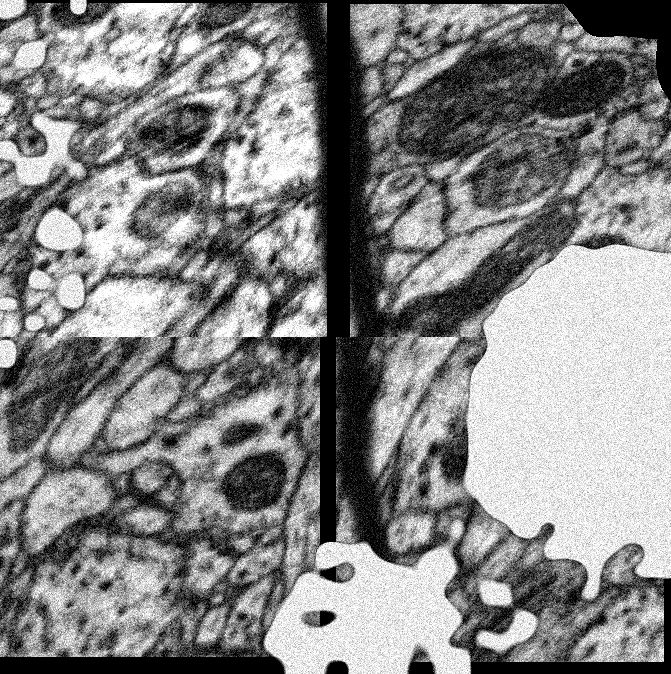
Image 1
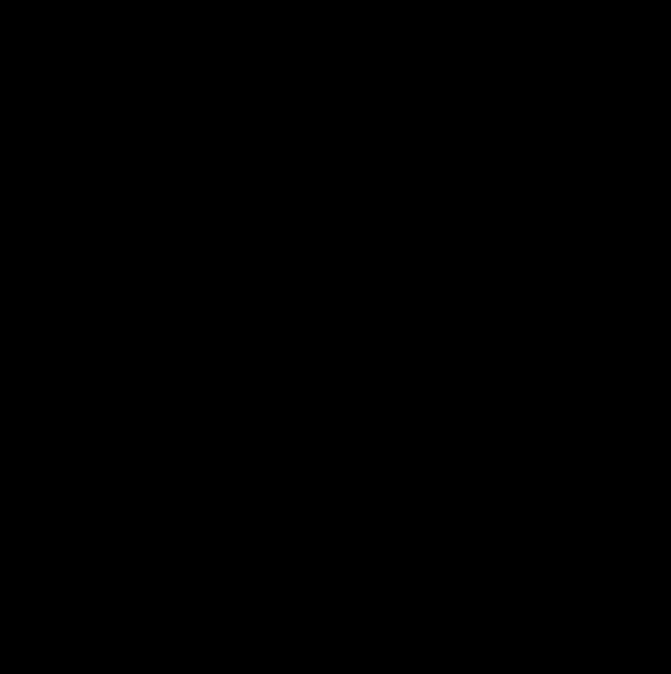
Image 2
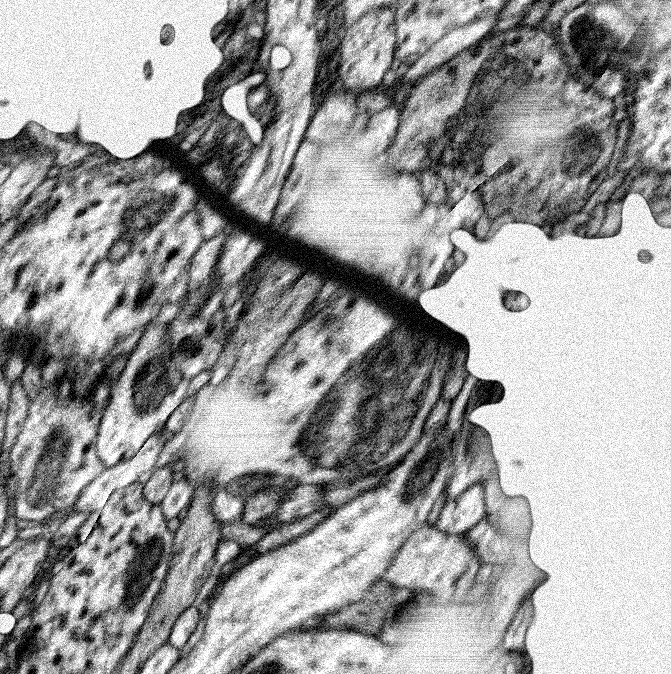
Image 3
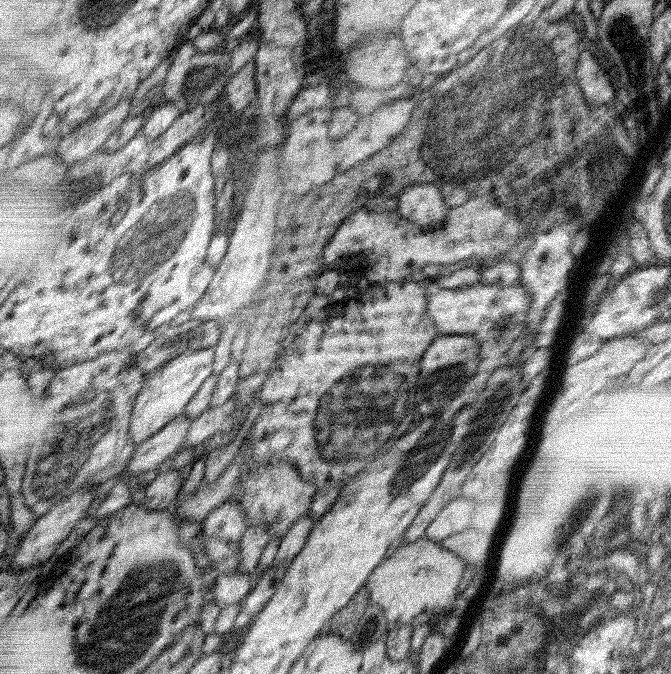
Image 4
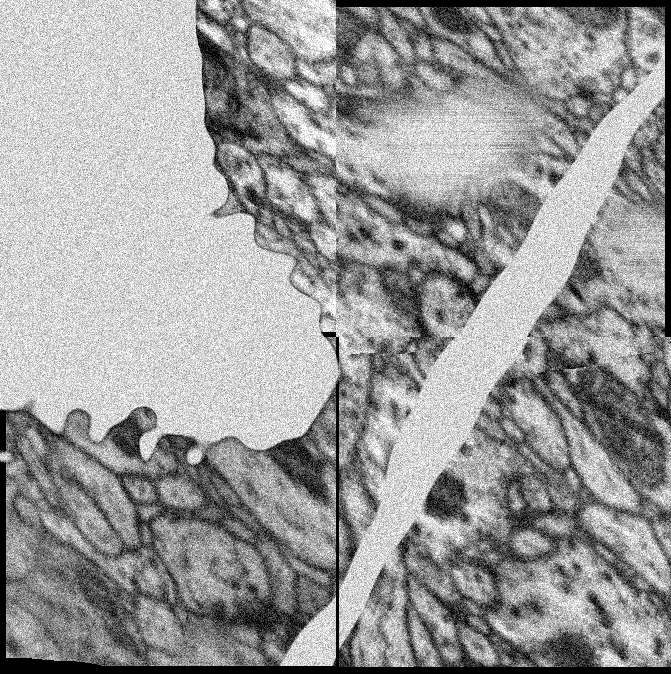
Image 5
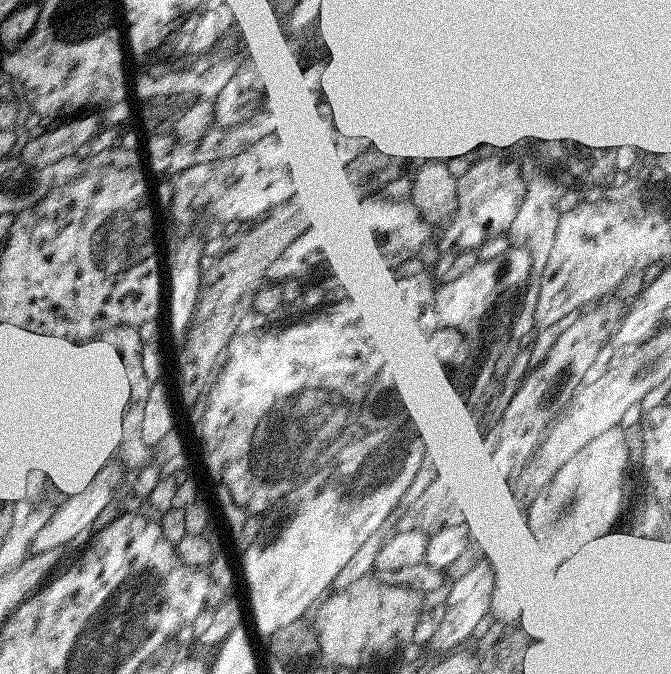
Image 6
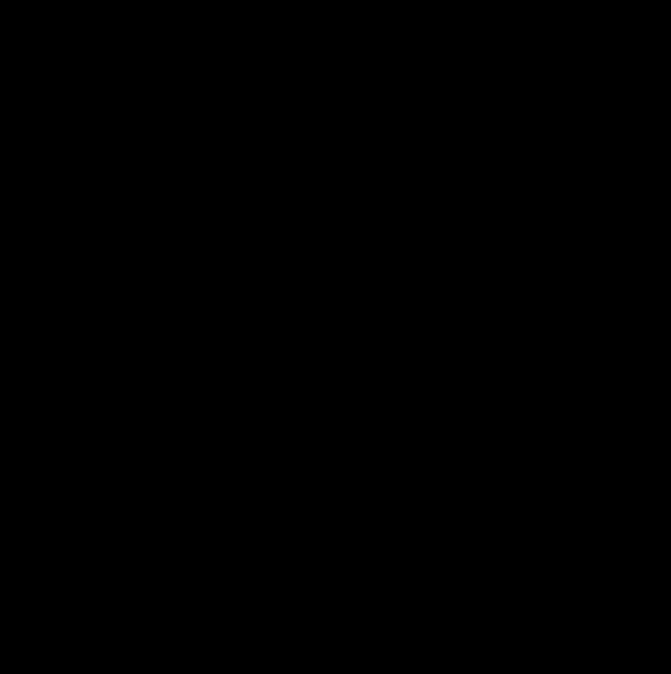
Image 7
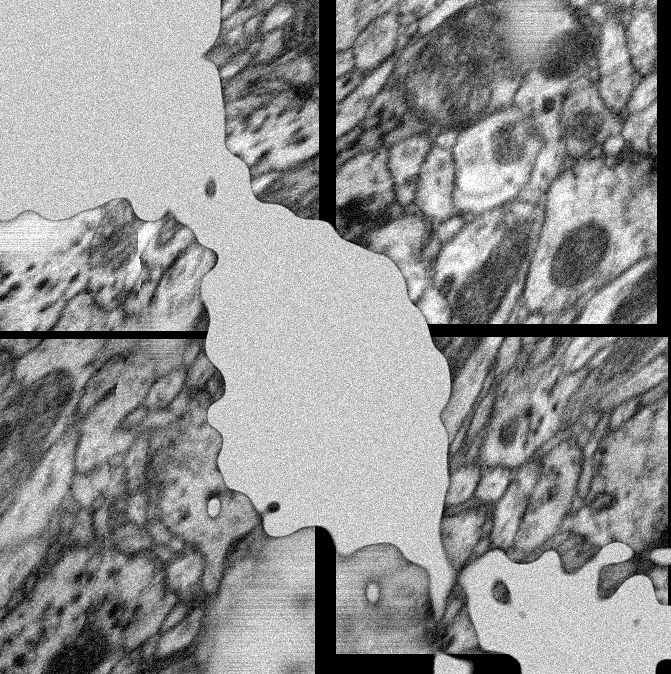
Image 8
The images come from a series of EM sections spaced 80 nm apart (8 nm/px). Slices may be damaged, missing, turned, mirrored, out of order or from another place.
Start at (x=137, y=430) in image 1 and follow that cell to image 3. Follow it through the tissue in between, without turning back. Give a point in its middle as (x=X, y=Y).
(x=150, y=393)

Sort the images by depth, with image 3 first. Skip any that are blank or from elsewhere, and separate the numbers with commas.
3, 4, 6, 8, 5, 1

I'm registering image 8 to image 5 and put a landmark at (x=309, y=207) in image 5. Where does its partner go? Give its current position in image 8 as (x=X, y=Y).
(x=344, y=189)

